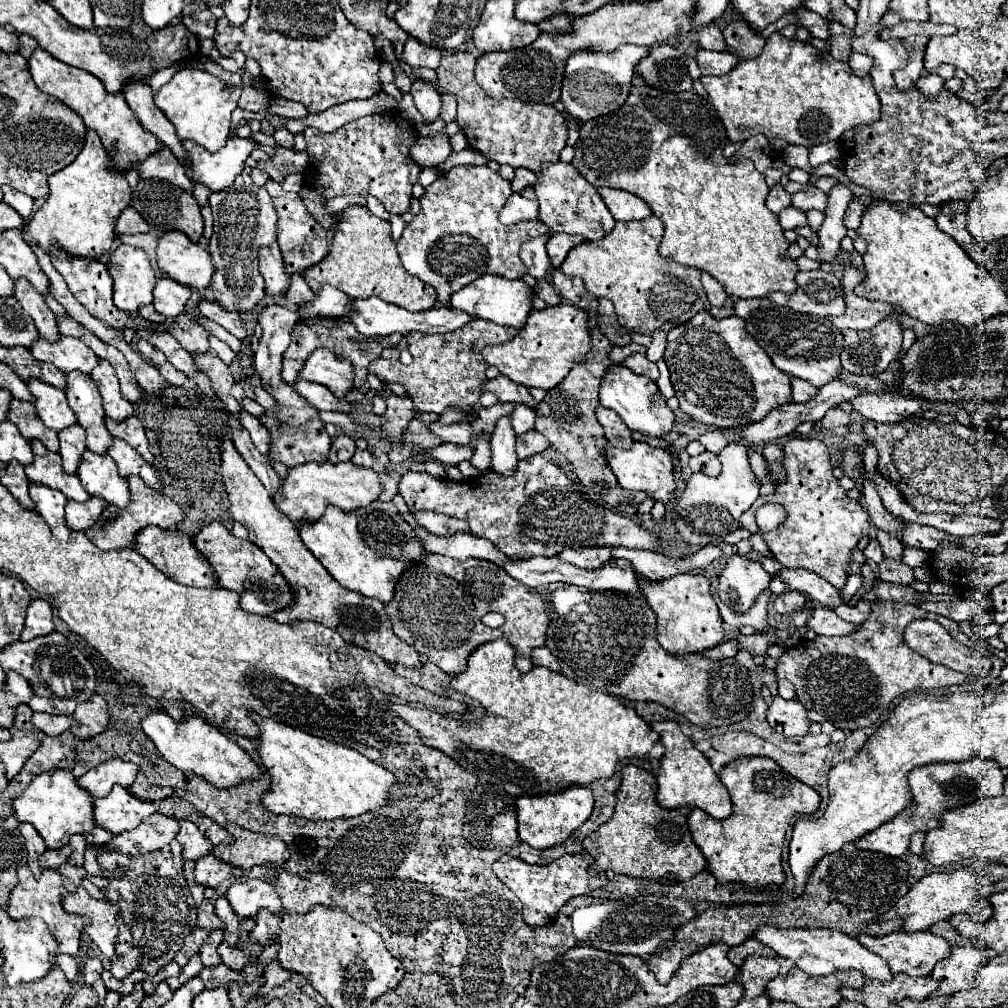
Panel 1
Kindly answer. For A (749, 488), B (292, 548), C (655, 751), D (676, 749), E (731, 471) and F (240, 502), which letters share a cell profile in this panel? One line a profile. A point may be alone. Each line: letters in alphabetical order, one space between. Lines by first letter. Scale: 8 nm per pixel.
A E
B F
C
D

